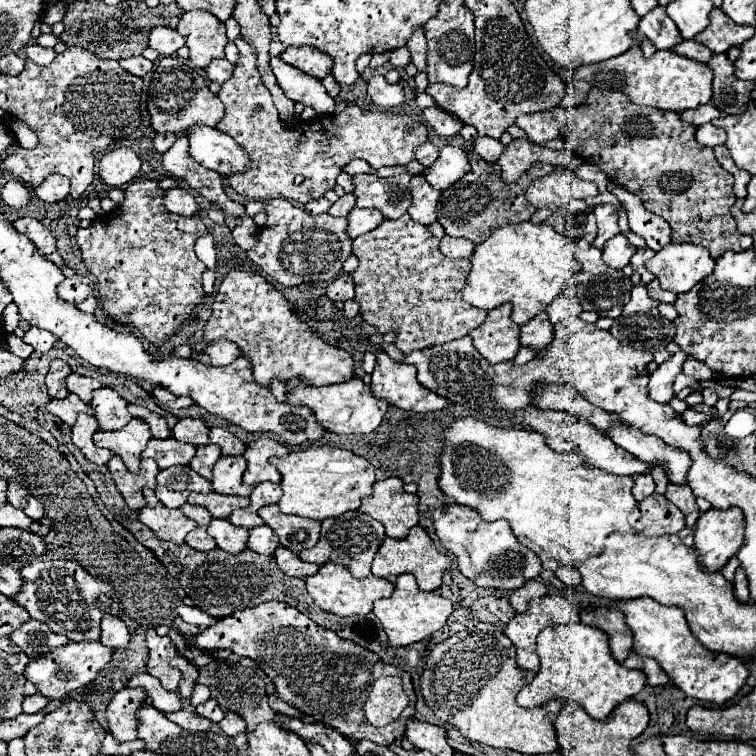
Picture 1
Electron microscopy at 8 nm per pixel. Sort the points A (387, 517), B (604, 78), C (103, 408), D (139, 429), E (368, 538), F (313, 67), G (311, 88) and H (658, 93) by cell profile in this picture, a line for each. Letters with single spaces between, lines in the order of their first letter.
A
B H
C
D
E
F
G

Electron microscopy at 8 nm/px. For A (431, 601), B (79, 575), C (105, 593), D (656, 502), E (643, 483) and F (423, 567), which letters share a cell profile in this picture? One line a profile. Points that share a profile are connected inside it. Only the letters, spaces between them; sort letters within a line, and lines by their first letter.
A
B C
D
E
F

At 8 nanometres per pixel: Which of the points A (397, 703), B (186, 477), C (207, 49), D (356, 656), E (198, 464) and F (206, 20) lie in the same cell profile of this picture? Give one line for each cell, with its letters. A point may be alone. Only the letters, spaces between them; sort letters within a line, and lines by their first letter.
A
B
C F
D
E

